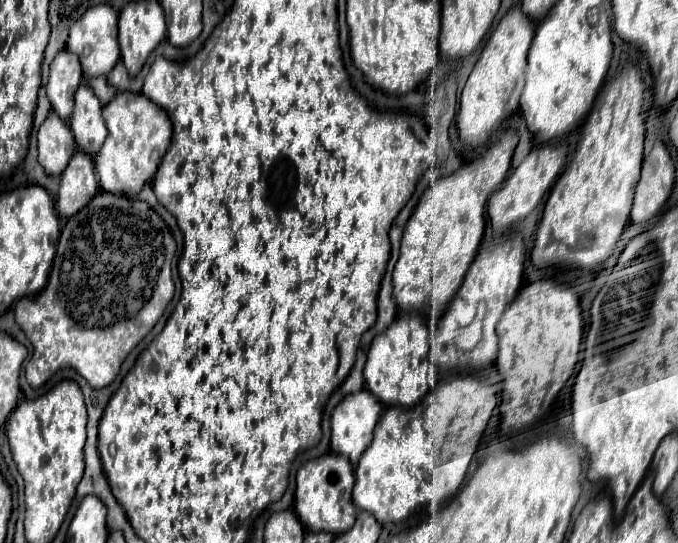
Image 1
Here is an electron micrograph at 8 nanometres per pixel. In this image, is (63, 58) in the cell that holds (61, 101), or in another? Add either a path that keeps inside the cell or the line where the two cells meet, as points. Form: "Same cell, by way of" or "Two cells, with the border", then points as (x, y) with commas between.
Same cell, by way of (54, 97)

